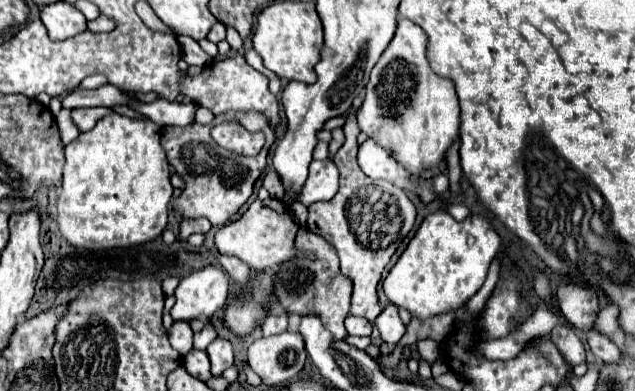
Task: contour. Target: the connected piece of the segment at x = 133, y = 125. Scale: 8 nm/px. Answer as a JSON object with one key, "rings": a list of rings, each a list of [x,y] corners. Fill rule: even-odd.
{"rings":[[[111,113],[65,147],[57,223],[61,235],[75,249],[107,251],[115,247],[135,247],[151,243],[163,233],[173,185],[159,137],[161,127],[153,121],[137,121]]]}

